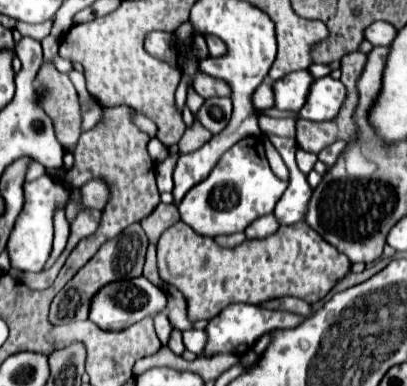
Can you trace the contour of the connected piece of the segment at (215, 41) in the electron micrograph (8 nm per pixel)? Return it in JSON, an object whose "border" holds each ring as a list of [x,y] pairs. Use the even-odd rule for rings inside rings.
{"border":[[[205,35],[205,41],[209,45],[209,55],[211,57],[219,57],[219,55],[223,55],[227,51],[225,43],[219,37],[215,37],[215,35]]]}

